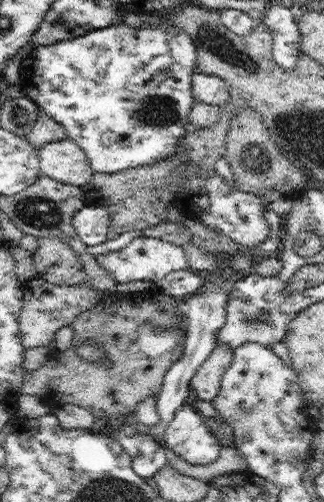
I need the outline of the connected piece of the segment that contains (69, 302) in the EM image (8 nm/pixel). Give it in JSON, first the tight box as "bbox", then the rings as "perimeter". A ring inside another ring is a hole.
{"bbox":[19,276,103,349],"perimeter":[[[34,276],[26,281],[23,292],[25,295],[23,308],[19,315],[19,330],[21,342],[25,349],[50,347],[50,344],[54,343],[54,336],[62,327],[72,326],[80,313],[95,309],[103,296],[89,283],[80,286],[58,286],[50,284],[40,276]]]}

